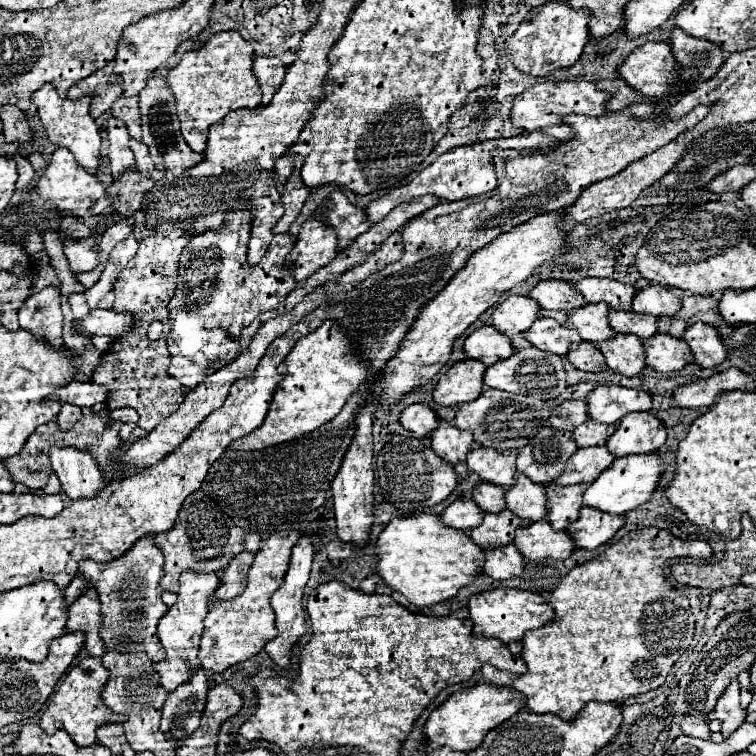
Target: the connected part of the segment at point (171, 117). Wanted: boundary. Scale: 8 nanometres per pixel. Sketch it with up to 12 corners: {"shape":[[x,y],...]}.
{"shape":[[157,71],[139,93],[155,169],[181,175],[203,161],[181,135],[175,97]]}

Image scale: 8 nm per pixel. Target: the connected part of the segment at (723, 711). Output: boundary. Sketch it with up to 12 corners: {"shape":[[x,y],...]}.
{"shape":[[733,681],[719,697],[713,719],[721,721],[727,739],[745,721],[739,683]]}

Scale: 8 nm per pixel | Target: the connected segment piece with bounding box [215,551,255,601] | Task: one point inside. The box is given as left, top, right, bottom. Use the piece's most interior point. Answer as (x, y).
(234, 579)

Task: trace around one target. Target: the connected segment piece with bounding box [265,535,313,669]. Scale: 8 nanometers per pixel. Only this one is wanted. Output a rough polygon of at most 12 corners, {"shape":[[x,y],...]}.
{"shape":[[311,537],[293,547],[283,585],[271,597],[277,637],[265,653],[291,667],[305,635],[303,591],[313,563]]}

